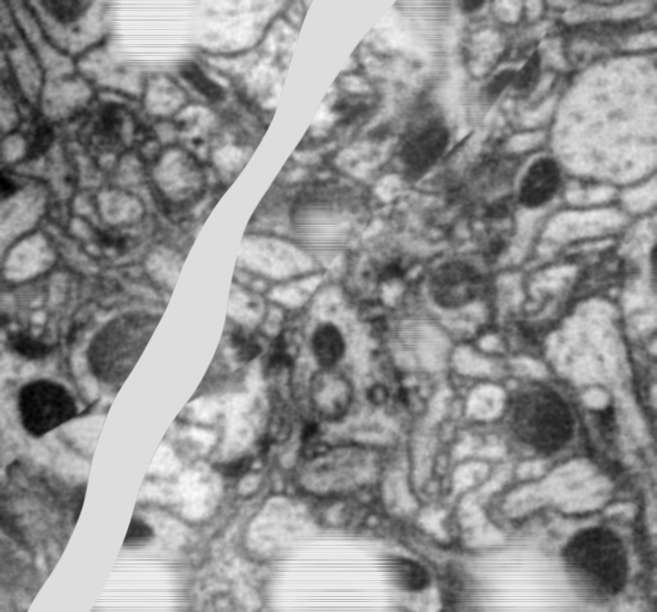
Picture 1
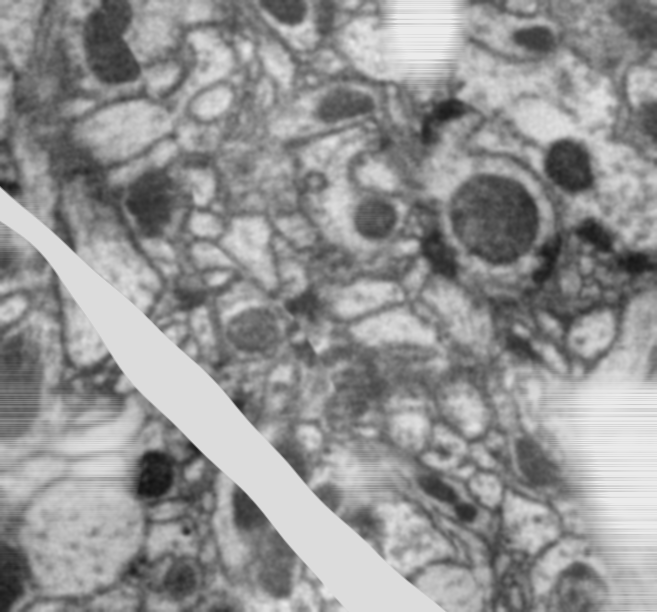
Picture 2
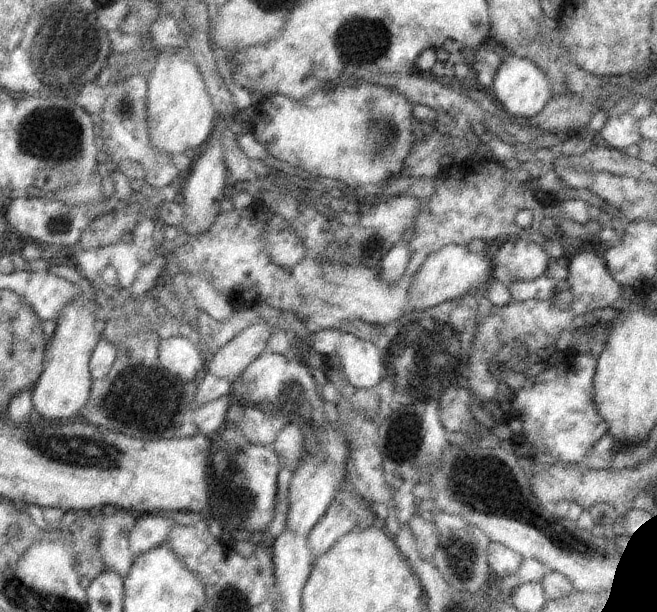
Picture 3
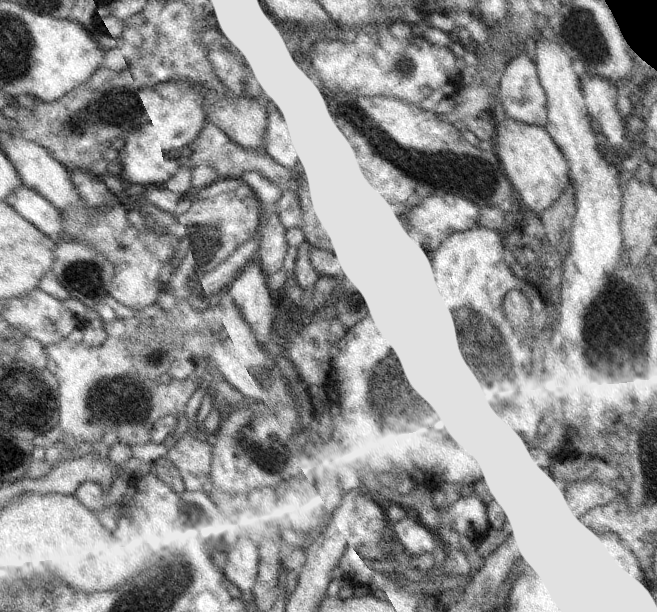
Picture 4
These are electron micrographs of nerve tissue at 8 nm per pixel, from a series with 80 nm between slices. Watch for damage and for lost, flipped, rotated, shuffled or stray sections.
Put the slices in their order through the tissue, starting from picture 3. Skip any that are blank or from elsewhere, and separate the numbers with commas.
3, 1, 2, 4

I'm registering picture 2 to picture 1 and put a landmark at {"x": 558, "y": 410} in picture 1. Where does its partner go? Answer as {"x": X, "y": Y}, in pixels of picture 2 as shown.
{"x": 142, "y": 214}

